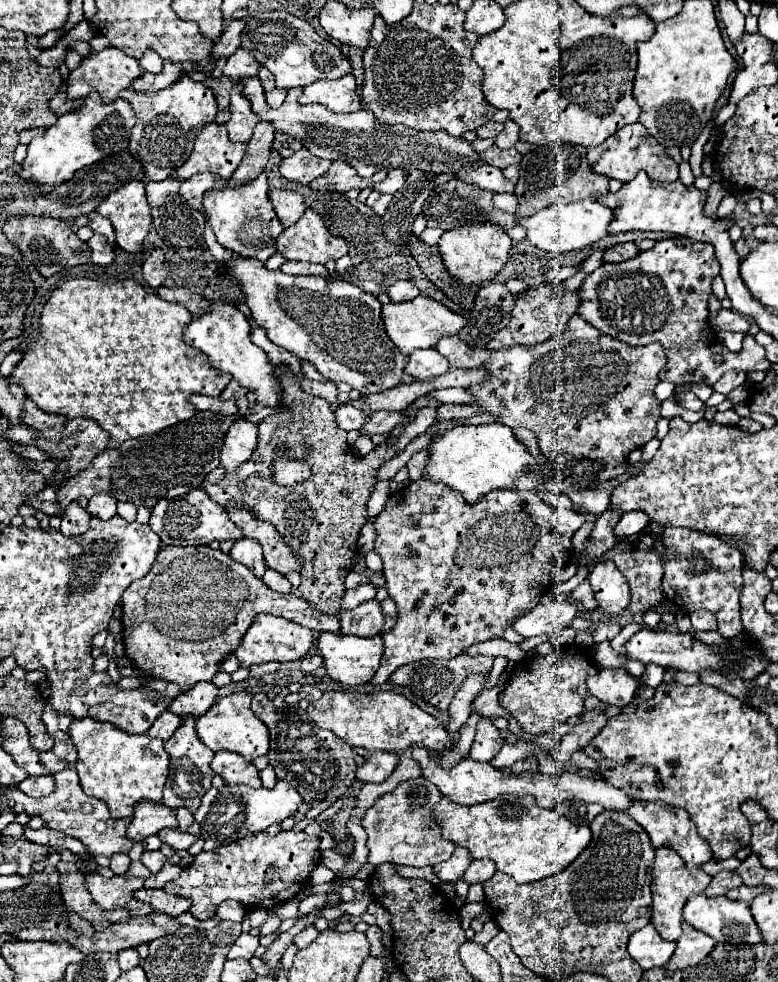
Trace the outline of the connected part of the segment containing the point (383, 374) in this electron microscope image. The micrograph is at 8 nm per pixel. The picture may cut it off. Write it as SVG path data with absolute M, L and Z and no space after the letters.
M231 254L229 272L239 282L253 318L257 320L259 326L267 330L267 338L273 344L289 350L297 358L311 362L319 370L319 374L323 374L327 380L347 382L363 396L383 392L405 382L413 382L413 378L409 378L403 372L407 356L403 356L387 336L381 320L381 304L373 294L367 294L357 286L353 286L351 282L343 280L323 280L319 276L291 276L283 274L281 270L269 270L259 260L235 254Z

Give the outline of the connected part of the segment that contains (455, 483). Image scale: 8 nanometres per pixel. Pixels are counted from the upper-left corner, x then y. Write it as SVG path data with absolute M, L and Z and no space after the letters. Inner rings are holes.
M501 422L481 426L455 426L429 446L431 460L425 476L429 480L445 482L449 488L463 494L469 504L475 504L491 490L537 490L549 482L563 480L563 472L543 456L533 456L529 448L519 442L513 430Z

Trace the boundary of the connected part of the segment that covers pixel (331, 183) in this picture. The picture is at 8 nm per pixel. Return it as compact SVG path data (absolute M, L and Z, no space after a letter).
M333 162L329 172L323 174L321 178L313 180L309 186L315 190L335 190L335 192L349 192L353 188L363 190L363 188L373 188L375 184L383 182L387 178L387 172L377 172L371 178L361 178L353 166L347 162Z

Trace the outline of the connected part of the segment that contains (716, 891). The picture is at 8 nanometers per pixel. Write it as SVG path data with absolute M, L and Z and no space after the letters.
M723 870L723 872L719 872L717 876L713 876L711 884L705 888L705 894L707 894L709 898L723 896L723 894L727 894L731 888L739 888L741 884L743 884L743 882L741 882L741 878L739 878L735 872Z

